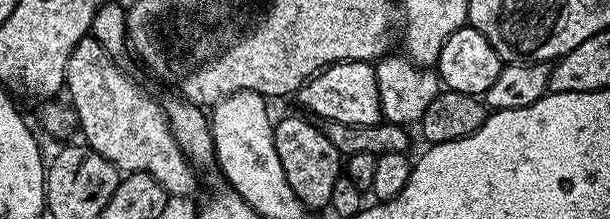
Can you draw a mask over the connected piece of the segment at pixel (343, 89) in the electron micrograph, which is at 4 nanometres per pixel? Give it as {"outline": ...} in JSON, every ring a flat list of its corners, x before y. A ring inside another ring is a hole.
{"outline":[[343,60,316,72,297,93,299,104,312,112,312,117,323,122,346,124,352,128,364,128,384,119,381,99,378,97,376,65,366,60]]}

